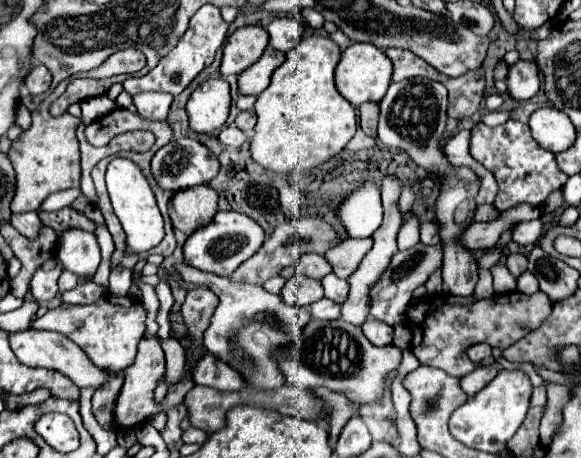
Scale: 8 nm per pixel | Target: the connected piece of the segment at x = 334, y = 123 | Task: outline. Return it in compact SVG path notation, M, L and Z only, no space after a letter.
M304 36L298 46L286 54L286 62L272 74L272 84L258 96L254 110L258 116L254 138L250 140L250 156L256 164L276 174L292 174L296 170L312 170L334 154L342 152L352 140L358 124L354 106L340 96L334 86L334 68L340 60L338 46L328 36Z

